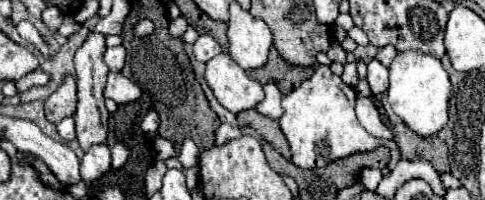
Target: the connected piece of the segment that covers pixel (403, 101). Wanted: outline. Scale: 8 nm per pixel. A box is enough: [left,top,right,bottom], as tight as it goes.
[387,51,451,137]

